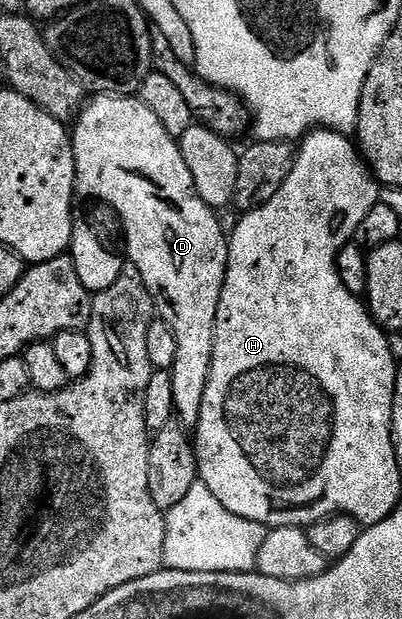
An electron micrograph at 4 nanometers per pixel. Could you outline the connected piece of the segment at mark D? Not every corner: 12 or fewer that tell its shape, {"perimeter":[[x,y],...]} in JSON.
{"perimeter":[[157,72],[72,126],[74,189],[122,217],[198,425],[230,247]]}

